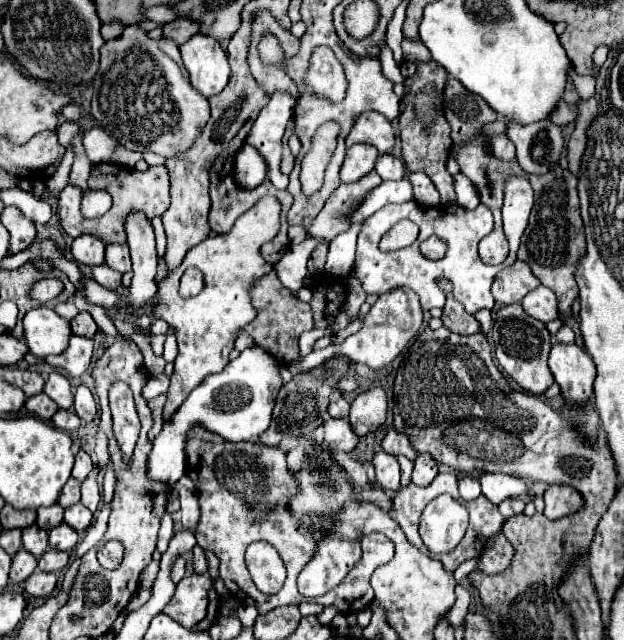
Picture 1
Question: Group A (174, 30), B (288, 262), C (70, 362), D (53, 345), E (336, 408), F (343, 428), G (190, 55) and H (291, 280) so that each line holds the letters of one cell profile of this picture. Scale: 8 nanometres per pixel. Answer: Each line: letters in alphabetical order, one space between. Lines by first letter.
A
B H
C
D
E
F
G

